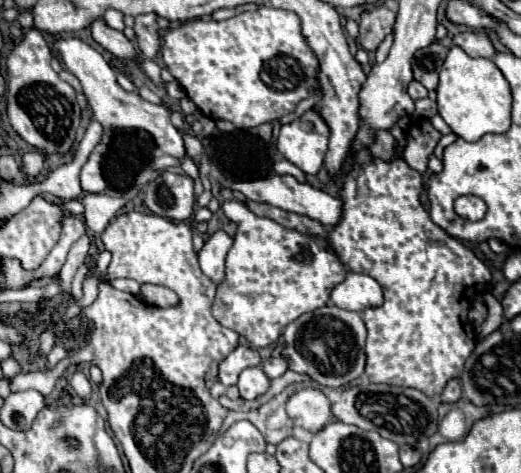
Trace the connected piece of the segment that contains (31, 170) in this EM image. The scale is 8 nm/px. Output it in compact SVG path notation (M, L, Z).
M32 150L32 152L24 154L22 170L28 174L28 178L36 178L40 174L44 158L46 158L46 152L42 152L42 150Z

